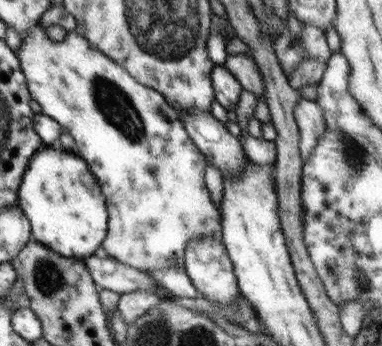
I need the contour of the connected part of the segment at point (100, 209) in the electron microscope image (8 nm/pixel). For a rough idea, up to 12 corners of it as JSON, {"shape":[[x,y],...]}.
{"shape":[[37,149],[18,195],[39,244],[101,253],[107,205],[75,152]]}

